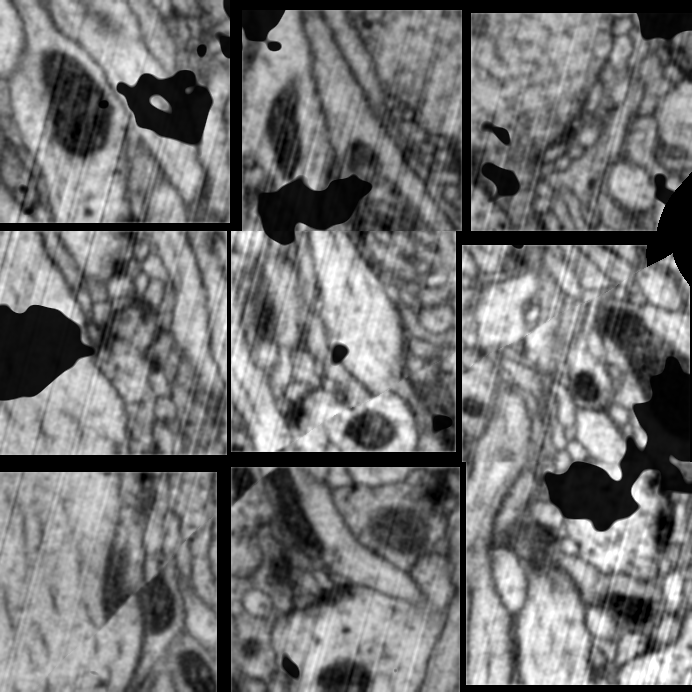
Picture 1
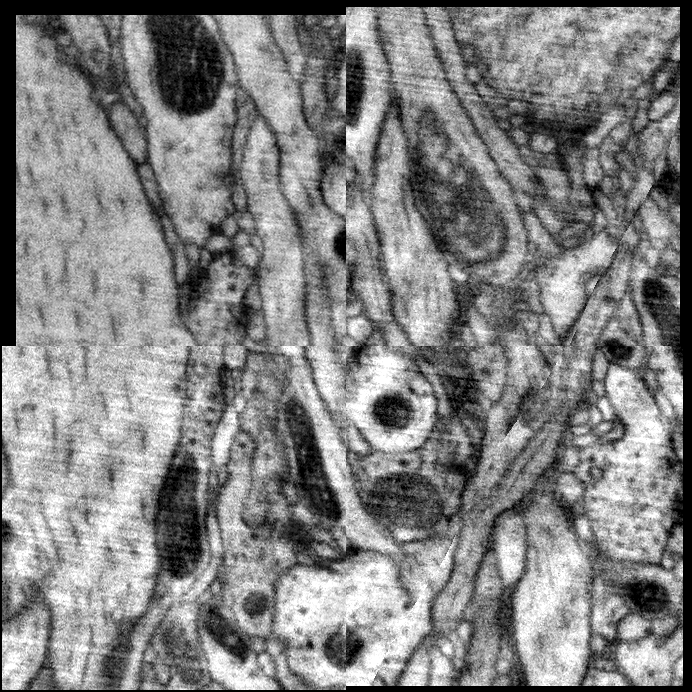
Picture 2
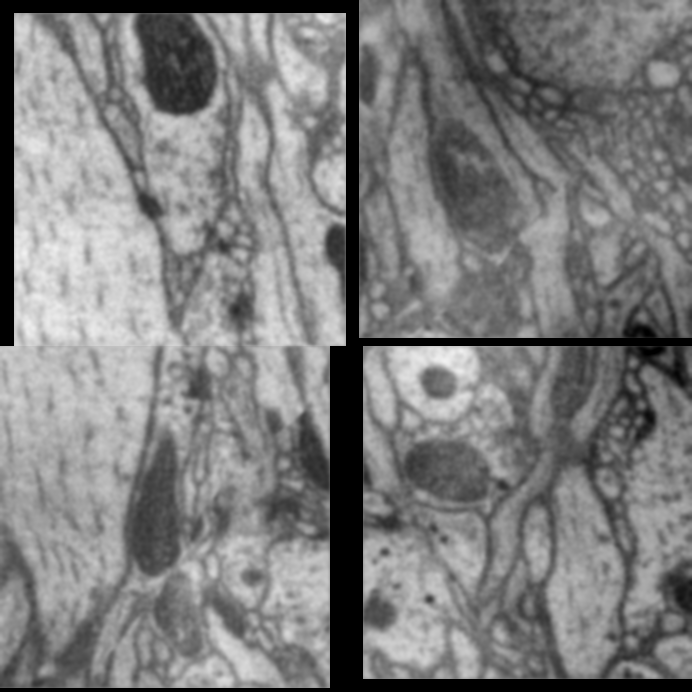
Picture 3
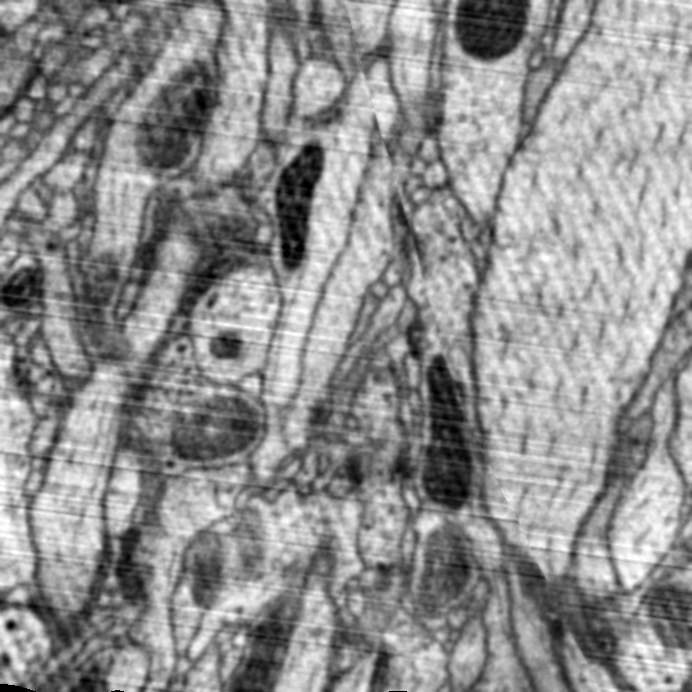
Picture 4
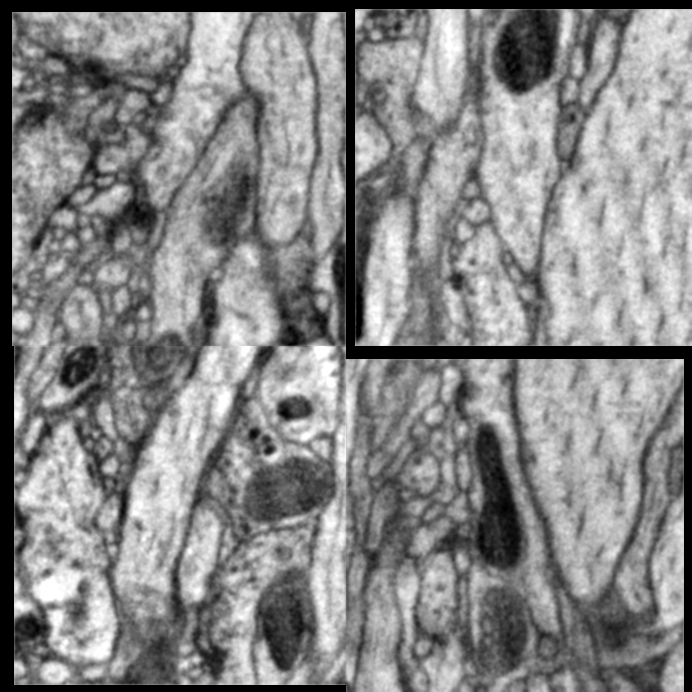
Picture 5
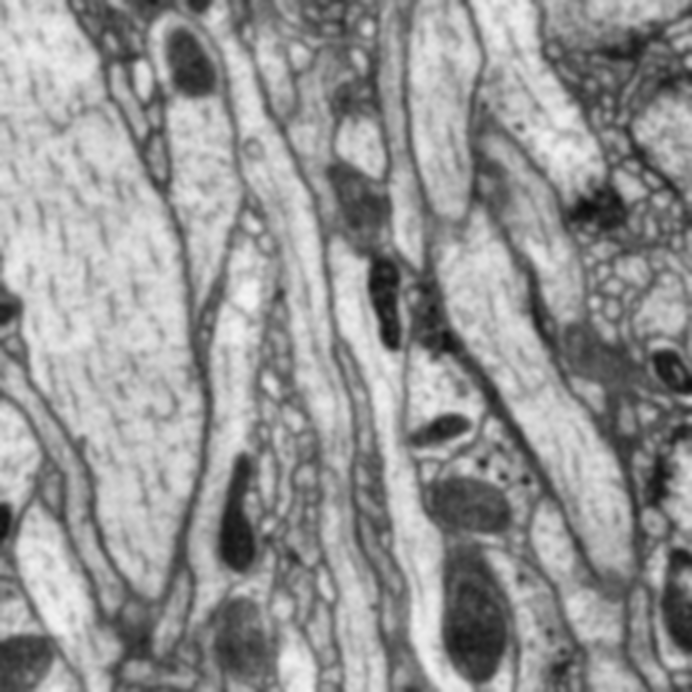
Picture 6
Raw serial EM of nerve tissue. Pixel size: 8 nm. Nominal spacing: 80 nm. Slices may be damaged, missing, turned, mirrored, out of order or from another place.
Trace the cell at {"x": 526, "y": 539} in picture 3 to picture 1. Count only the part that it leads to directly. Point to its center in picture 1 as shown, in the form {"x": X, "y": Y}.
{"x": 510, "y": 583}

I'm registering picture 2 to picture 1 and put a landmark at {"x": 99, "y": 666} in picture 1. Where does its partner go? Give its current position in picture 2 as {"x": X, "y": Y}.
{"x": 118, "y": 603}

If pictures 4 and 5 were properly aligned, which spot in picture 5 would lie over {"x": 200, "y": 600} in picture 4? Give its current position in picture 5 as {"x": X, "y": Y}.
{"x": 282, "y": 660}

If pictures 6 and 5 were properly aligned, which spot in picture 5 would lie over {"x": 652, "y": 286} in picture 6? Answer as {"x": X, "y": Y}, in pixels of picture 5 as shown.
{"x": 86, "y": 303}

